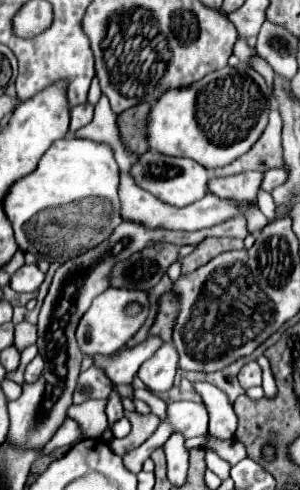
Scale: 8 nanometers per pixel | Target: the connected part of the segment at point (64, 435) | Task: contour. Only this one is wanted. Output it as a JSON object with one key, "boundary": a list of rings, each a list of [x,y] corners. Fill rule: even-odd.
{"boundary":[[[70,417],[64,421],[64,425],[58,429],[58,433],[52,437],[50,445],[46,445],[46,449],[42,449],[42,455],[50,455],[54,453],[58,447],[66,447],[72,445],[76,439],[82,439],[82,431],[78,427],[76,421],[70,421]]]}

